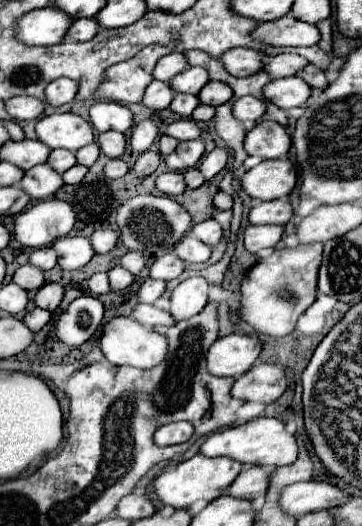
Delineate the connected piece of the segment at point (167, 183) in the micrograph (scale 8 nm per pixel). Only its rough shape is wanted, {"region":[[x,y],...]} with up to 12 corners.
{"region":[[181,172],[157,176],[159,192],[177,196],[185,192]]}

